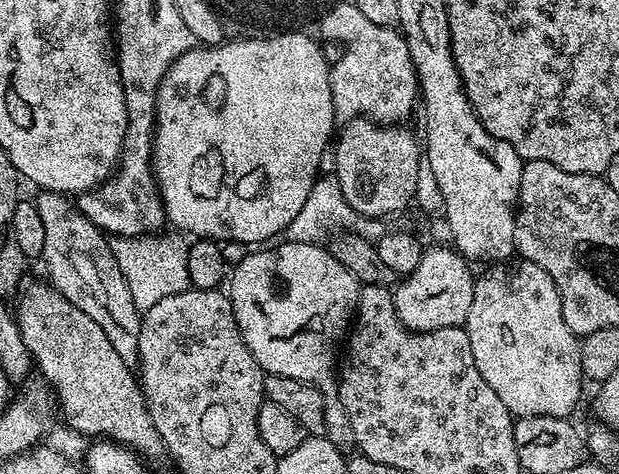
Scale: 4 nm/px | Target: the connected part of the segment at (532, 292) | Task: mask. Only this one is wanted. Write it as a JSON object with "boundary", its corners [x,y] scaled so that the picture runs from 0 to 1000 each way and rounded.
{"boundary":[[[830,540],[813,553],[795,555],[788,565],[779,570],[784,572],[769,580],[764,599],[764,622],[761,624],[761,658],[754,658],[754,675],[750,684],[750,696],[761,717],[764,772],[774,776],[774,793],[780,793],[780,802],[787,802],[787,810],[793,810],[800,835],[806,835],[806,844],[813,844],[813,852],[819,852],[822,871],[835,882],[863,882],[864,878],[919,882],[924,876],[924,865],[932,857],[932,846],[939,840],[939,806],[942,808],[939,724],[934,707],[926,705],[922,692],[916,692],[916,684],[910,675],[910,641],[903,633],[897,591],[890,591],[890,582],[884,582],[884,574],[877,574],[877,565],[871,565],[871,557],[858,557],[850,544],[840,540]]]}

